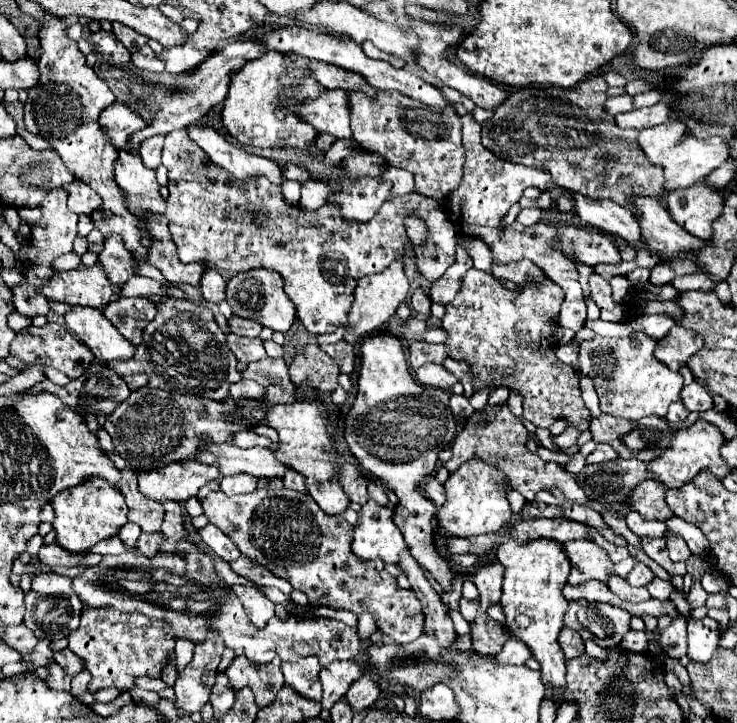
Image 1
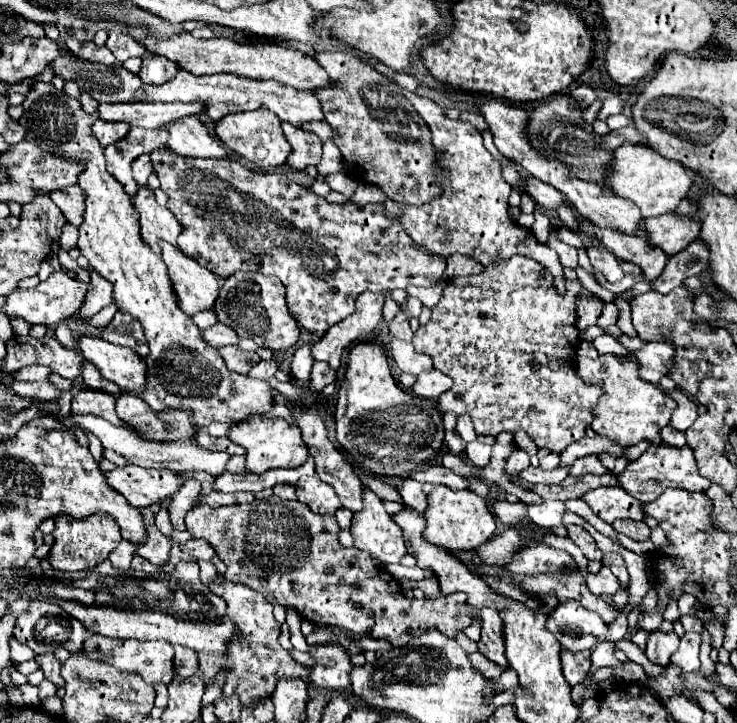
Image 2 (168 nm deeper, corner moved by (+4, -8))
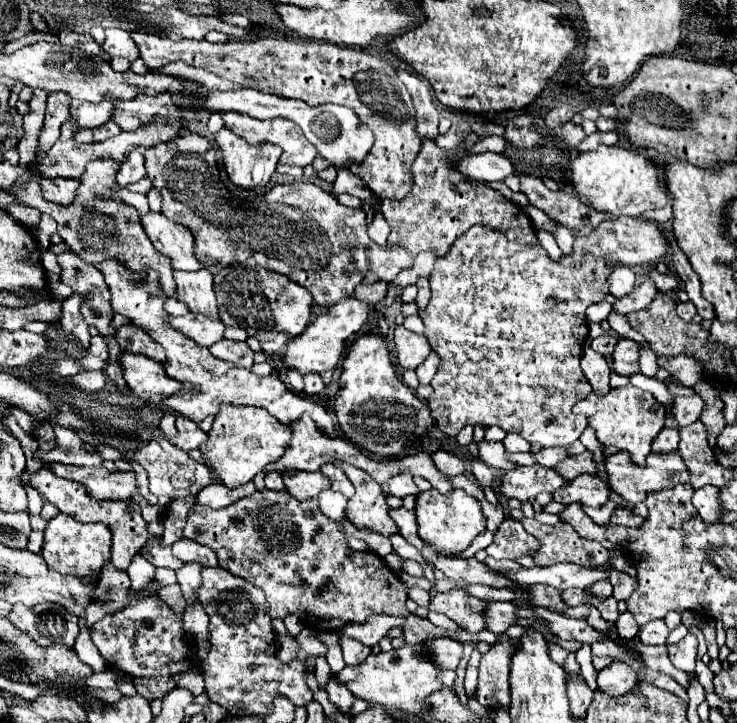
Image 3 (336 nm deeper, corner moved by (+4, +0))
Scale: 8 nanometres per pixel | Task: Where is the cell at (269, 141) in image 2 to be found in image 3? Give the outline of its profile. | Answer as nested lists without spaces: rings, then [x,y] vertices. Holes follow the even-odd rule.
[[[227,128],[215,138],[221,148],[223,168],[235,186],[243,190],[259,190],[271,180],[281,156],[279,146],[249,146],[243,138],[227,132]]]

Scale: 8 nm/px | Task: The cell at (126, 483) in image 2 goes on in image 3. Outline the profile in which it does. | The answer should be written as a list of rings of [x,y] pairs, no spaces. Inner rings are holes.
[[[53,462],[51,470],[57,476],[83,484],[87,494],[95,500],[129,500],[131,492],[137,490],[133,472],[109,472],[105,466],[81,468],[61,462]]]

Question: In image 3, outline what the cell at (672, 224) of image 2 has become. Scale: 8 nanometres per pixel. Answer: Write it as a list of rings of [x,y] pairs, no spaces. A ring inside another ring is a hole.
[[[619,216],[619,218],[607,218],[605,222],[601,222],[595,232],[591,232],[591,236],[577,236],[577,232],[573,232],[573,252],[569,256],[561,256],[561,260],[551,260],[545,258],[545,250],[539,244],[519,244],[513,240],[507,240],[507,236],[503,236],[503,232],[487,228],[487,226],[473,226],[469,228],[463,236],[459,236],[459,240],[455,240],[455,244],[451,246],[451,250],[447,252],[447,256],[441,256],[435,262],[433,272],[429,274],[429,284],[431,284],[431,300],[429,306],[419,314],[423,318],[425,324],[425,336],[431,344],[431,348],[439,354],[441,364],[439,364],[439,372],[435,374],[435,378],[431,380],[433,386],[433,396],[427,400],[429,408],[431,408],[431,416],[437,424],[437,428],[447,434],[447,436],[457,436],[459,430],[463,426],[499,426],[505,432],[515,432],[521,434],[527,442],[539,442],[541,446],[569,446],[575,440],[579,440],[581,432],[587,426],[587,418],[585,416],[575,416],[571,412],[571,408],[587,398],[591,394],[591,384],[587,382],[579,360],[581,360],[581,352],[583,352],[583,344],[587,340],[587,318],[585,318],[585,310],[591,304],[597,304],[597,300],[605,300],[605,296],[609,294],[607,288],[607,276],[615,266],[641,266],[641,264],[653,264],[655,260],[663,258],[667,254],[667,238],[661,234],[659,224],[645,220],[643,216],[639,218],[631,218],[631,216]]]

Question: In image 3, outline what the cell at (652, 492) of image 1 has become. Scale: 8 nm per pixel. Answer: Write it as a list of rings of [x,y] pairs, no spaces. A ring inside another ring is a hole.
[[[581,474],[573,480],[569,480],[563,488],[559,488],[559,492],[553,494],[555,502],[561,504],[573,504],[573,502],[581,502],[585,506],[591,508],[599,508],[603,502],[607,502],[609,498],[609,488],[605,486],[603,480],[599,480],[597,476],[591,474]]]

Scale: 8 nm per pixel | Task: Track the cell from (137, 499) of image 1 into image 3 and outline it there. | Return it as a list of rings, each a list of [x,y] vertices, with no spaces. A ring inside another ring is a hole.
[[[161,538],[155,540],[155,548],[151,548],[149,552],[143,552],[145,560],[151,562],[155,568],[171,568],[171,570],[179,570],[183,566],[181,560],[177,560],[171,552],[167,552],[165,548],[159,548],[161,546]]]

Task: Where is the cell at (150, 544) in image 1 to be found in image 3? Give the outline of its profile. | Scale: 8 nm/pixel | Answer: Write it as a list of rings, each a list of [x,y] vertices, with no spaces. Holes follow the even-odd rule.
[[[137,554],[135,560],[131,562],[131,568],[127,570],[127,574],[131,578],[131,592],[139,592],[141,588],[145,588],[149,584],[149,580],[155,574],[155,568],[141,554]]]

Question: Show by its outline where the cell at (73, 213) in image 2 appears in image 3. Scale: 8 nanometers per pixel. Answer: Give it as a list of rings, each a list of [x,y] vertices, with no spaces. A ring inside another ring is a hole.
[[[41,178],[43,184],[43,198],[61,206],[69,206],[75,198],[75,190],[79,188],[79,180],[77,178],[55,178],[55,180],[47,180]]]

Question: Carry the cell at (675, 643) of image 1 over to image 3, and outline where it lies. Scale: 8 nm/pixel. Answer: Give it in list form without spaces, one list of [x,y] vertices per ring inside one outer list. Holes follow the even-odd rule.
[[[653,620],[651,624],[645,624],[641,630],[639,630],[639,640],[643,644],[651,644],[651,646],[657,646],[657,644],[665,644],[665,638],[669,634],[669,628],[665,626],[663,620]]]

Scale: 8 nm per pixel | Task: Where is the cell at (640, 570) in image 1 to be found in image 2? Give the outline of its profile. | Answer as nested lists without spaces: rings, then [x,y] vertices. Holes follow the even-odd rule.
[[[602,565],[601,570],[597,574],[589,573],[589,576],[585,576],[587,580],[587,586],[593,594],[615,594],[619,590],[623,590],[623,586],[619,584],[619,580],[613,576],[608,566]]]

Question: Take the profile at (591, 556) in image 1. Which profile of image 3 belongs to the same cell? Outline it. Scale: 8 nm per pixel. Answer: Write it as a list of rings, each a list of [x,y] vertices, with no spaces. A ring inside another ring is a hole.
[[[507,516],[503,524],[497,528],[491,546],[487,548],[487,554],[493,558],[517,560],[521,556],[531,556],[537,548],[539,548],[539,540],[527,534],[517,520]]]

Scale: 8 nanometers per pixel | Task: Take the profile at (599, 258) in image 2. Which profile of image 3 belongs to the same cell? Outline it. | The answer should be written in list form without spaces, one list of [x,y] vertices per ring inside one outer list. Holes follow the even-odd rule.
[[[619,266],[613,270],[613,274],[609,276],[609,294],[615,296],[615,298],[621,298],[621,296],[627,296],[633,292],[635,288],[635,272],[627,266]]]

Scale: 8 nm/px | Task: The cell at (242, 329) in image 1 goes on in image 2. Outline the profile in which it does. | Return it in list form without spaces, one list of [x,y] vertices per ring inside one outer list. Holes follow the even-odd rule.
[[[217,322],[215,326],[203,330],[203,338],[207,340],[207,344],[211,344],[215,348],[221,348],[221,346],[227,346],[227,344],[233,344],[233,346],[239,344],[239,336],[235,336],[235,330],[227,328],[221,322]]]

